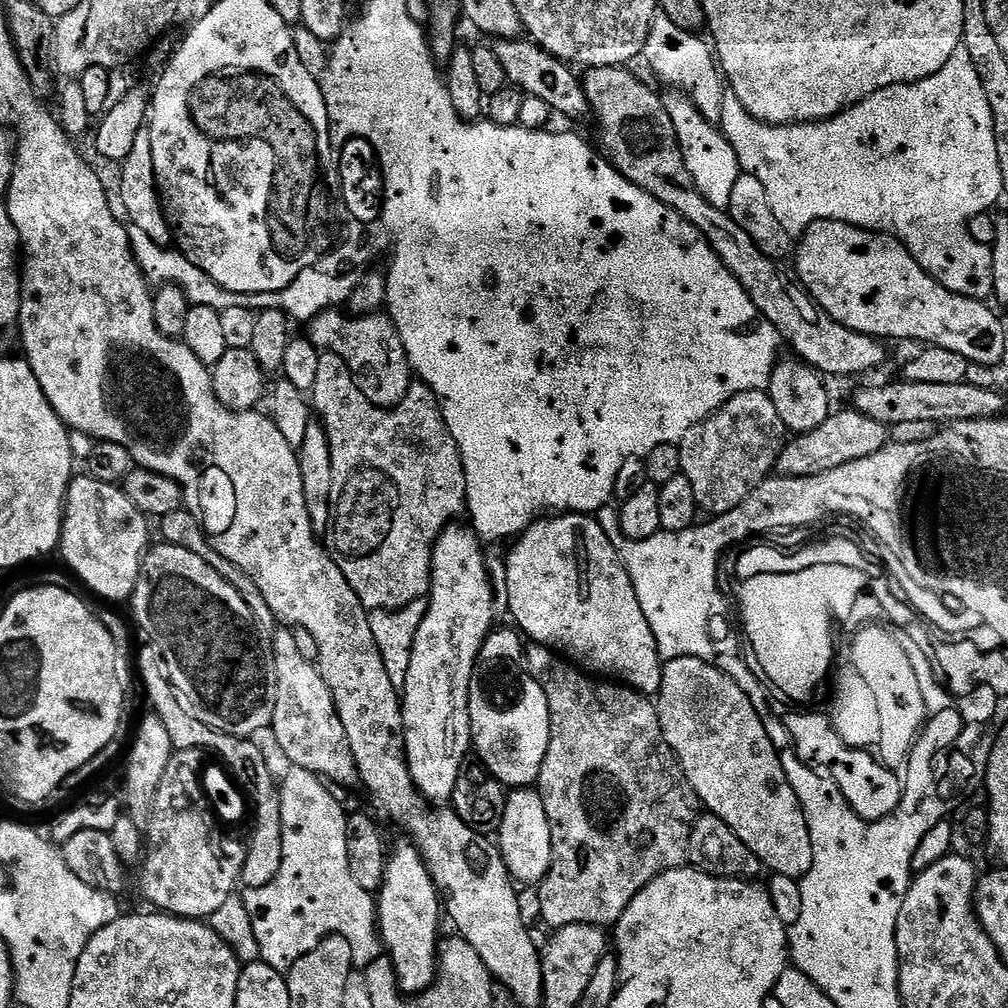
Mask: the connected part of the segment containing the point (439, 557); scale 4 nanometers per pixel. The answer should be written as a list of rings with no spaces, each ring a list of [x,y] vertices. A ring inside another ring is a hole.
[[[456,527],[445,528],[432,548],[432,587],[426,597],[428,609],[422,618],[422,626],[418,626],[418,634],[414,634],[410,670],[406,670],[406,686],[402,689],[404,757],[408,760],[416,789],[429,802],[451,801],[460,769],[469,759],[472,748],[472,723],[468,709],[470,682],[480,660],[480,651],[496,620],[498,592],[492,587],[492,577],[488,575],[488,560],[480,549],[482,541],[471,527]]]

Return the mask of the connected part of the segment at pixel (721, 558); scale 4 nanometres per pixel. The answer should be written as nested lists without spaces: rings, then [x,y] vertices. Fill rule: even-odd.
[[[615,507],[602,509],[598,519],[602,530],[606,530],[612,544],[620,551],[634,582],[642,614],[646,614],[646,622],[650,622],[654,630],[654,638],[662,641],[665,649],[677,644],[679,655],[696,656],[739,682],[740,636],[732,636],[732,644],[728,644],[732,652],[724,652],[724,640],[728,640],[728,636],[724,636],[724,616],[736,620],[742,603],[740,592],[736,592],[736,572],[728,568],[728,556],[732,556],[744,540],[752,540],[756,524],[743,524],[740,512],[735,508],[709,519],[709,524],[701,523],[684,532],[661,530],[645,540],[631,540],[620,534],[620,513]],[[744,527],[746,534],[740,538]]]

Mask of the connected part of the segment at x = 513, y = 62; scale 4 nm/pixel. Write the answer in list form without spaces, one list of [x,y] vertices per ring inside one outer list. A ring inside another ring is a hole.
[[[528,38],[518,40],[502,40],[495,45],[498,62],[502,62],[502,70],[506,70],[509,85],[520,88],[525,97],[540,98],[549,104],[551,111],[561,112],[568,120],[589,119],[590,105],[588,95],[579,75],[575,76],[573,69],[557,56],[551,56],[545,48]]]

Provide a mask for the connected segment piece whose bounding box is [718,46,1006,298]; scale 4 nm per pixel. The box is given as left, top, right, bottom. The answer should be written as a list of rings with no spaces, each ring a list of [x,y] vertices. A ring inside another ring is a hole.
[[[961,46],[958,50],[954,50],[954,54],[950,58],[950,62],[946,62],[946,66],[942,66],[942,70],[938,70],[938,74],[930,74],[930,78],[922,78],[913,84],[899,84],[898,86],[886,86],[882,90],[878,90],[874,94],[870,94],[862,102],[858,102],[853,108],[848,108],[844,112],[831,116],[829,120],[817,120],[811,124],[764,124],[760,120],[755,120],[749,112],[742,106],[742,102],[738,102],[738,98],[731,90],[725,91],[722,98],[722,118],[718,122],[718,127],[723,132],[724,137],[730,142],[730,146],[734,146],[734,154],[738,154],[738,162],[743,175],[758,178],[758,182],[762,182],[762,187],[766,190],[766,198],[770,198],[770,210],[774,210],[774,218],[778,218],[778,222],[782,222],[782,230],[786,230],[786,234],[793,238],[799,238],[804,235],[805,230],[814,222],[819,220],[837,220],[843,224],[849,224],[855,228],[862,228],[865,232],[878,232],[881,236],[890,236],[900,241],[904,245],[904,249],[914,257],[928,274],[944,288],[948,288],[952,292],[956,292],[960,296],[970,296],[973,298],[988,298],[993,295],[992,291],[992,249],[986,245],[976,244],[974,238],[968,232],[968,223],[976,215],[982,215],[992,210],[996,203],[1000,200],[1000,195],[1004,192],[1004,184],[1006,178],[1000,169],[998,162],[998,142],[994,134],[994,118],[990,110],[990,102],[986,102],[986,90],[982,90],[982,78],[978,78],[978,70],[974,70],[974,62],[970,58],[970,50],[966,50]]]

